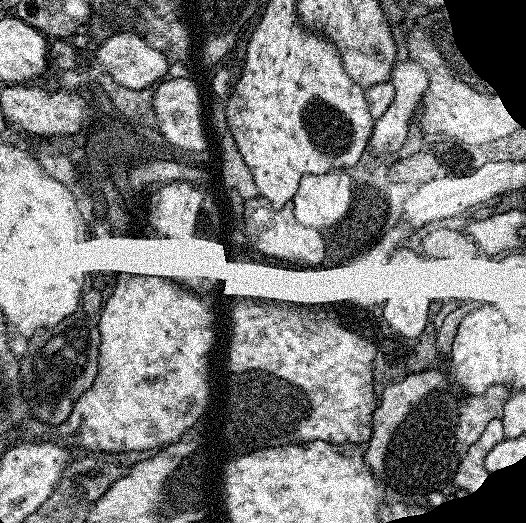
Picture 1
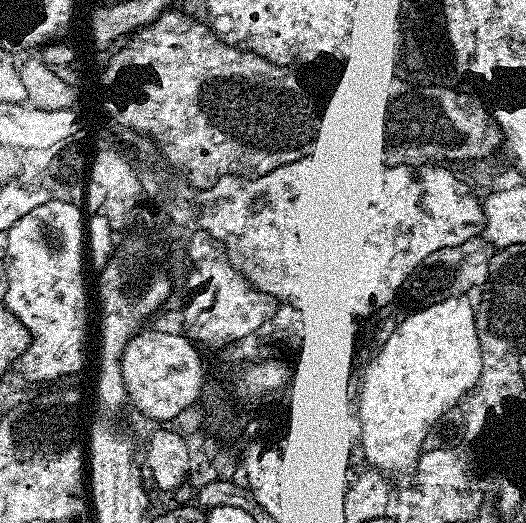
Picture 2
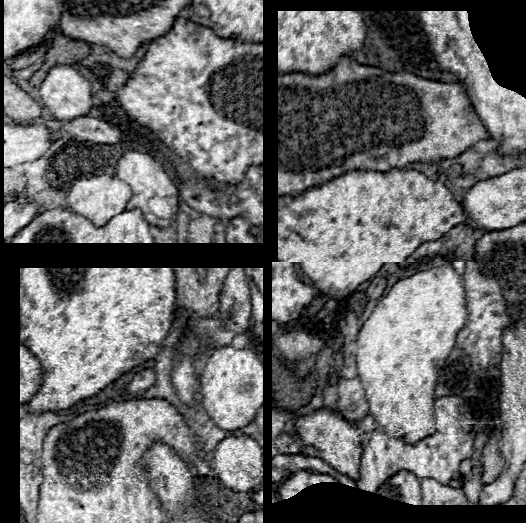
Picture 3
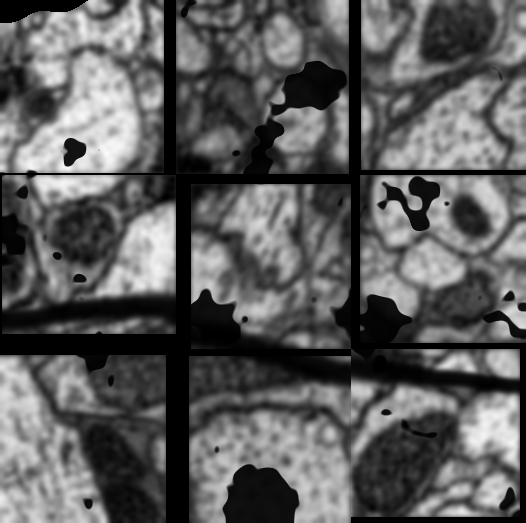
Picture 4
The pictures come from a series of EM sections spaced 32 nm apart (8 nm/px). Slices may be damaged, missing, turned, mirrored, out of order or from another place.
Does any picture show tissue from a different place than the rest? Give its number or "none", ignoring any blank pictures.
none

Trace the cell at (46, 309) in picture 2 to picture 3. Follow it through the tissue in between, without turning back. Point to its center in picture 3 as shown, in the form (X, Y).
(89, 312)

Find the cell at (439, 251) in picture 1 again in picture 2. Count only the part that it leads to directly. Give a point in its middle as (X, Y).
(47, 93)

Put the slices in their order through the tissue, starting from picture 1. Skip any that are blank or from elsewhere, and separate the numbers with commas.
1, 3, 4, 2

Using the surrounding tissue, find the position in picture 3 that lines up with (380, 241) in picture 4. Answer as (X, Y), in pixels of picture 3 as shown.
(144, 217)

